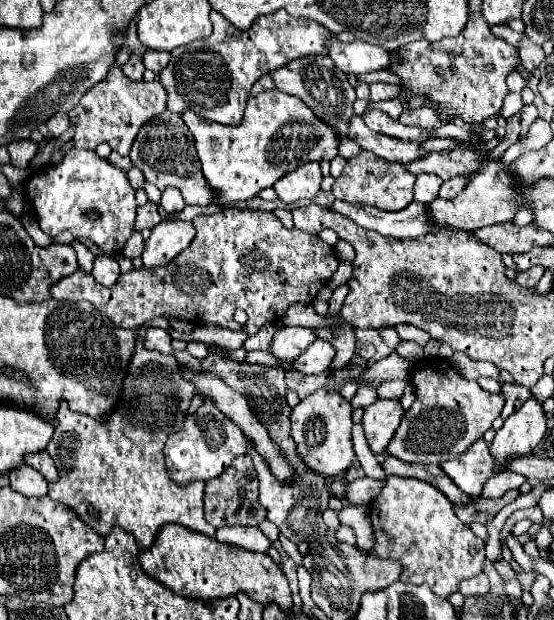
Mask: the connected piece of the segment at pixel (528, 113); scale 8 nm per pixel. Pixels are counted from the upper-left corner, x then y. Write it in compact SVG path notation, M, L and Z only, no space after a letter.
M531 104L531 106L525 106L523 108L523 112L521 112L521 116L523 116L523 128L521 128L521 136L525 136L527 134L527 130L529 130L529 126L533 124L533 120L537 118L537 108Z

